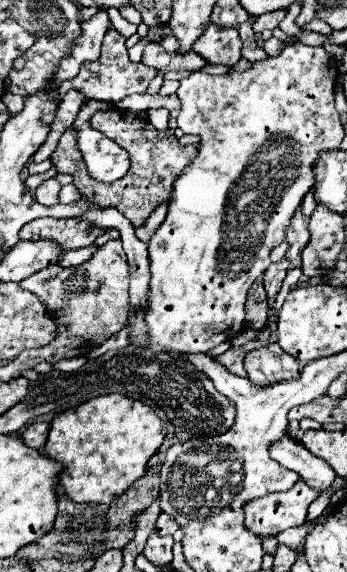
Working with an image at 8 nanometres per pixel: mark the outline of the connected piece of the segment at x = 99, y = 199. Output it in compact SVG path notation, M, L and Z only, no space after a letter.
M123 110L97 112L91 120L91 126L95 126L99 132L103 132L107 138L111 138L113 142L117 142L121 148L125 148L129 152L131 170L127 172L127 176L123 176L121 180L111 182L111 184L103 184L103 182L93 180L83 164L79 148L75 146L75 130L67 130L61 136L57 150L51 156L51 160L57 164L57 172L71 174L73 184L87 200L91 200L95 204L103 204L103 206L115 206L119 212L123 212L133 222L133 226L145 224L149 214L159 204L171 200L173 182L181 174L181 170L187 164L191 164L191 160L197 156L197 148L191 144L181 146L175 138L173 130L159 132L147 120L139 118L135 112L123 112Z

